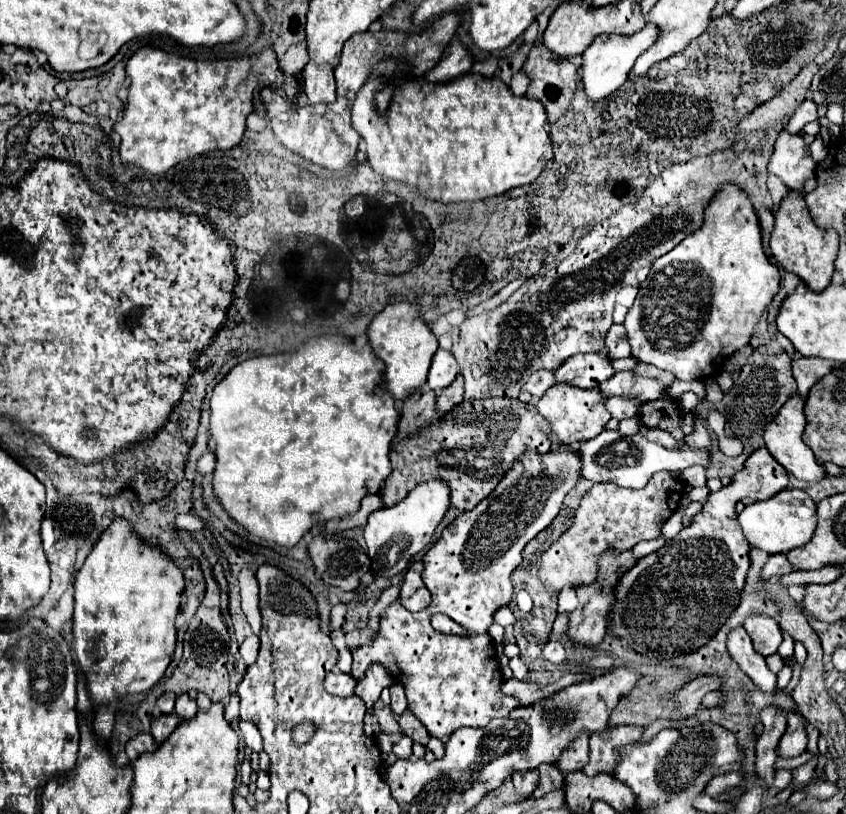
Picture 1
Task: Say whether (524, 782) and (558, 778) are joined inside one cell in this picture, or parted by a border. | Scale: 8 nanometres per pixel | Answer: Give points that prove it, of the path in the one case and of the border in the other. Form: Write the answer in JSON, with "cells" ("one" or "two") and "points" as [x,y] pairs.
{"cells":"two","points":[[532,797],[533,792],[538,787],[540,778],[539,772],[536,770]]}

